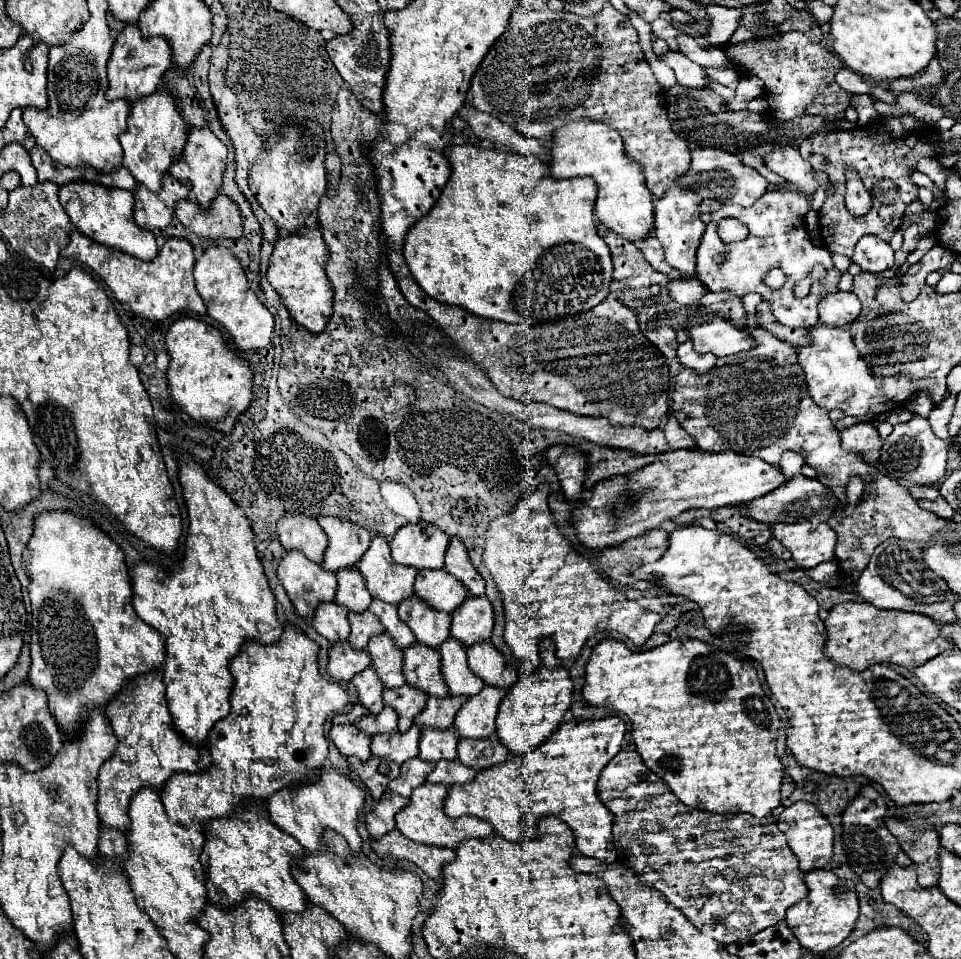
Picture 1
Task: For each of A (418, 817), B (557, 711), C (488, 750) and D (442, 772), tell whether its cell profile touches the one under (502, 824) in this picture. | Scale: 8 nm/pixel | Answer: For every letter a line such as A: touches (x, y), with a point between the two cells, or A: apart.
A: touches (465, 814)
B: touches (540, 745)
C: touches (494, 764)
D: touches (465, 782)

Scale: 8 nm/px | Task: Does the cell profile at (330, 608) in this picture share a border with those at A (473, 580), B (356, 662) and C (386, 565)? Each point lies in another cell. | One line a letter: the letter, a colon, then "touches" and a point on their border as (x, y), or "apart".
A: apart
B: touches (340, 641)
C: apart

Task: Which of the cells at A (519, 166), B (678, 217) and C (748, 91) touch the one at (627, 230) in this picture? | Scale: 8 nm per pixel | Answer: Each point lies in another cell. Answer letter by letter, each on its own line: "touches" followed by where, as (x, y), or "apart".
A: touches (578, 176)
B: touches (653, 216)
C: apart

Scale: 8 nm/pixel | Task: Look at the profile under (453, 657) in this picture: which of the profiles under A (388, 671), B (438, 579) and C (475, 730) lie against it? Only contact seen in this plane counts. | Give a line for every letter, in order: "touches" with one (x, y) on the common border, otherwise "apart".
A: apart
B: apart
C: touches (478, 691)

